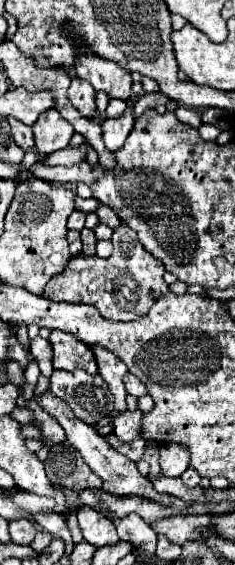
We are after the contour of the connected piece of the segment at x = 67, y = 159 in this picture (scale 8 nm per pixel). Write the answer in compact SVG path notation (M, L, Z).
M85 140L78 148L67 147L63 150L45 155L42 157L41 162L49 166L71 166L85 160L86 148L89 146L89 142Z

